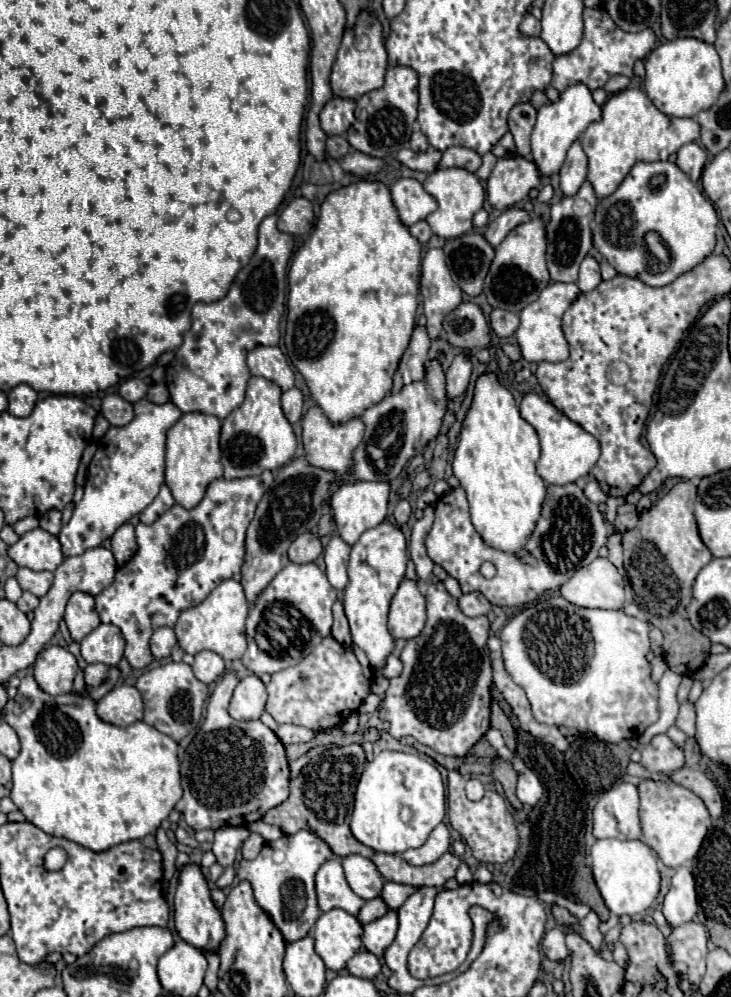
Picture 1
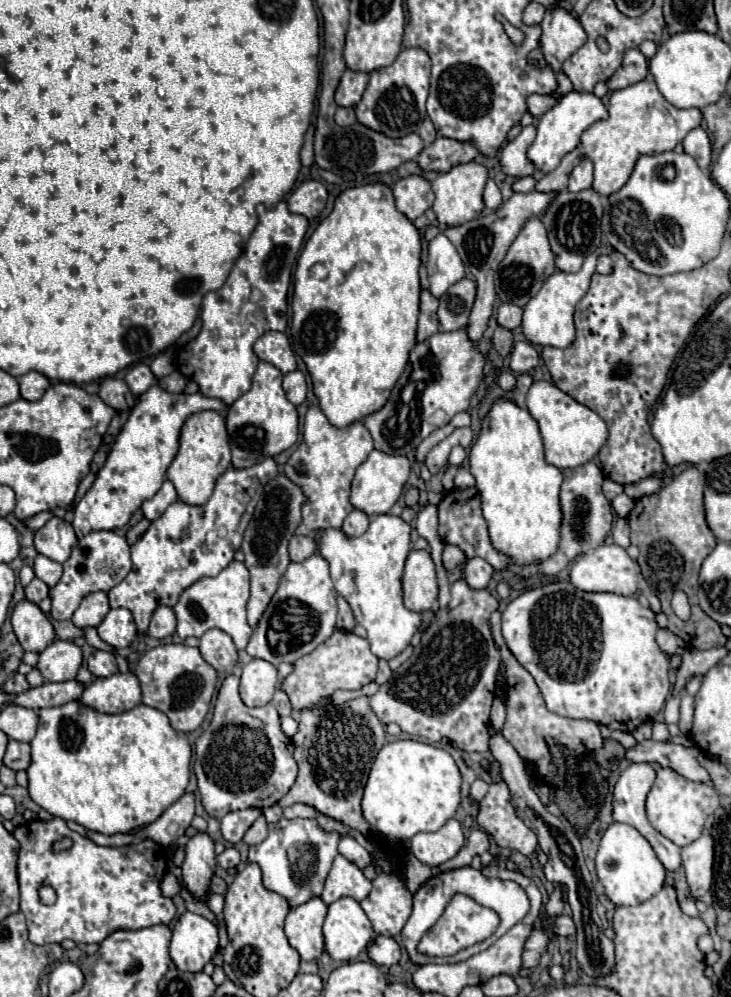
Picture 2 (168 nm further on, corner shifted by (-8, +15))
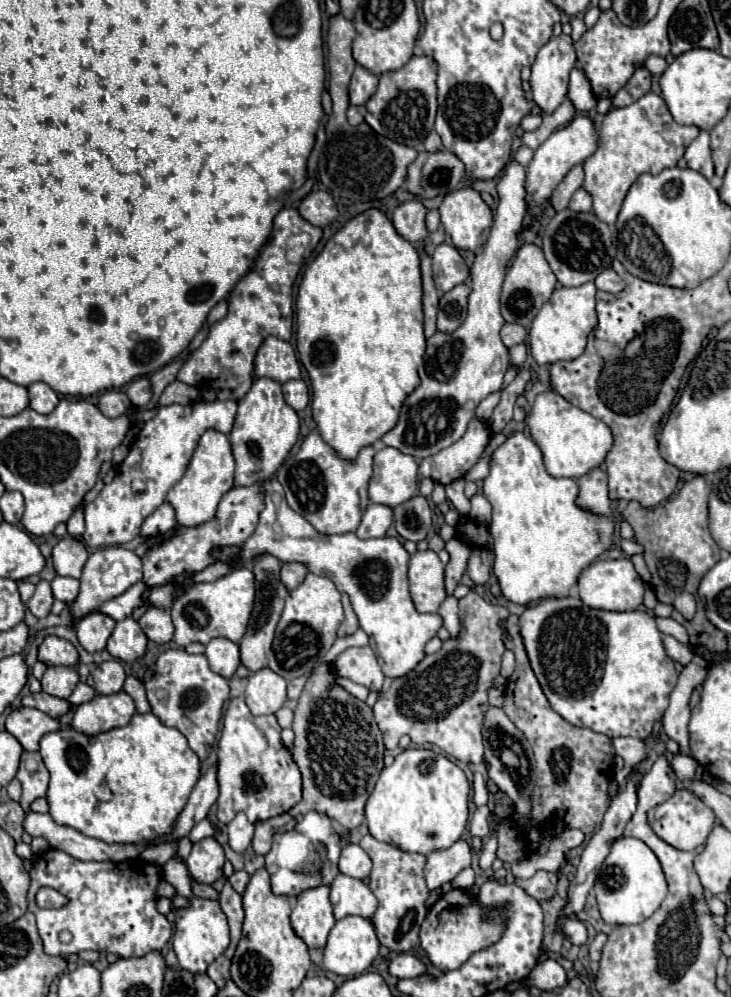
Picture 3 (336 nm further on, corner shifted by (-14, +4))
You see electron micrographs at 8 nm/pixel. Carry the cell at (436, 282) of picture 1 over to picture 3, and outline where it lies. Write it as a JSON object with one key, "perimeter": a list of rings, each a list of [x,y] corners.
{"perimeter":[[[440,244],[434,250],[432,268],[434,268],[434,284],[440,294],[450,292],[454,286],[466,282],[470,276],[464,258],[450,244]]]}

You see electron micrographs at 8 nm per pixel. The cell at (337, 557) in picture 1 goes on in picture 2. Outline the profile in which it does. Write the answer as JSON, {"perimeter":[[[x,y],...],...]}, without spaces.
{"perimeter":[[[354,509],[346,519],[344,519],[344,525],[342,525],[342,531],[348,535],[348,537],[356,537],[360,533],[364,533],[370,525],[370,517],[360,511],[360,509]]]}

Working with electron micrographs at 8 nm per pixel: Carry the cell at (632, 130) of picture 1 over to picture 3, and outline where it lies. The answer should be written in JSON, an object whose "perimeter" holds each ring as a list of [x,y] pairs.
{"perimeter":[[[648,92],[634,104],[626,108],[612,108],[600,128],[602,148],[584,160],[584,188],[592,194],[594,214],[606,222],[614,224],[616,216],[622,208],[622,202],[636,182],[636,178],[644,172],[658,174],[664,168],[676,166],[684,156],[688,144],[700,134],[696,126],[678,124],[670,110],[666,108],[660,94]]]}

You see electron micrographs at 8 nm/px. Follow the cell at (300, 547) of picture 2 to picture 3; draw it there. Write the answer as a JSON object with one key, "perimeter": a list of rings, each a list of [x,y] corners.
{"perimeter":[[[286,562],[280,570],[280,578],[288,590],[294,590],[298,584],[302,584],[306,574],[308,574],[308,568],[302,562]]]}

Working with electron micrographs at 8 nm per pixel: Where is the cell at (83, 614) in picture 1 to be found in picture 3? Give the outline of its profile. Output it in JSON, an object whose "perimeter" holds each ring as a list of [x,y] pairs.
{"perimeter":[[[90,612],[76,624],[76,636],[78,642],[88,652],[100,652],[106,648],[106,640],[110,638],[114,630],[114,620],[108,614],[102,612]]]}

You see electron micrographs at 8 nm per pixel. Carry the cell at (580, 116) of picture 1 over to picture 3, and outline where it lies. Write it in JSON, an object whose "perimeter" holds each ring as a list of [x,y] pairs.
{"perimeter":[[[578,114],[578,116],[574,116],[574,120],[568,126],[558,128],[550,134],[550,138],[534,152],[534,158],[526,170],[528,206],[532,206],[534,216],[540,216],[542,206],[548,202],[552,190],[562,182],[562,178],[570,172],[570,168],[584,162],[588,156],[592,156],[598,146],[600,146],[598,128],[594,126],[592,118],[588,118],[588,116]]]}

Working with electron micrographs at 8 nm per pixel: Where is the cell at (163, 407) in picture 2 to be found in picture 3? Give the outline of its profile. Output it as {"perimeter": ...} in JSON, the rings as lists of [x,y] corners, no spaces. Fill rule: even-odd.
{"perimeter":[[[196,400],[186,406],[182,404],[162,406],[158,414],[152,420],[148,420],[140,430],[128,456],[120,464],[114,480],[108,486],[104,486],[104,490],[96,496],[96,500],[84,508],[86,520],[86,530],[82,534],[84,544],[96,550],[102,546],[126,544],[132,538],[136,538],[140,534],[144,518],[148,518],[166,500],[168,490],[184,476],[184,470],[192,458],[192,452],[202,432],[214,428],[218,432],[228,434],[232,430],[234,416],[236,416],[234,400],[228,402]],[[138,480],[144,484],[144,490],[134,488]]]}

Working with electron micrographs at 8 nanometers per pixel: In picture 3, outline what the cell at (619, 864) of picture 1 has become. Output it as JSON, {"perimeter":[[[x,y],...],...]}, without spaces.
{"perimeter":[[[620,838],[612,844],[604,870],[594,884],[598,910],[608,924],[640,924],[660,908],[666,892],[666,878],[656,854],[638,838]]]}

